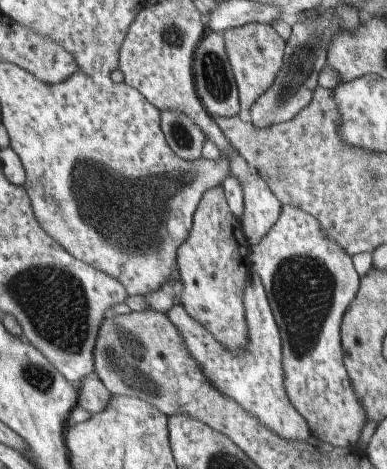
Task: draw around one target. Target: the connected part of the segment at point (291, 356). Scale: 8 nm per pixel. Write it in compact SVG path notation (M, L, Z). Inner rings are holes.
M282 205L275 225L248 251L252 273L259 276L281 339L283 387L289 403L305 419L310 435L337 448L357 447L365 411L349 383L342 361L339 324L358 290L359 278L351 258L335 241L325 237L321 225L297 207Z

